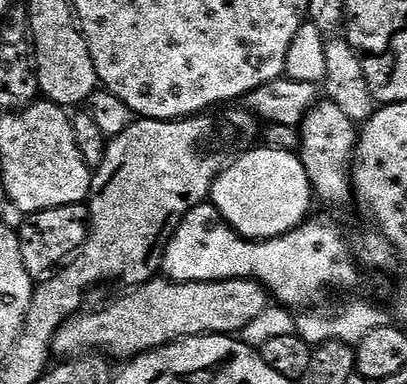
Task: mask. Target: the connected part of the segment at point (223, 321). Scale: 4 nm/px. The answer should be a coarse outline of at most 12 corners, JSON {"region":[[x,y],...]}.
{"region":[[155,277],[56,333],[58,357],[130,361],[233,336],[268,306],[254,279]]}

